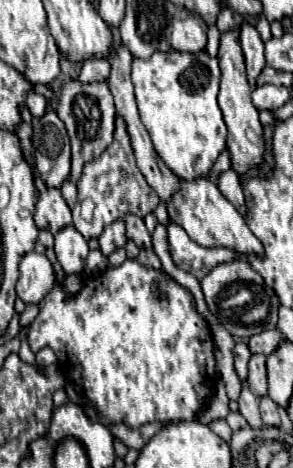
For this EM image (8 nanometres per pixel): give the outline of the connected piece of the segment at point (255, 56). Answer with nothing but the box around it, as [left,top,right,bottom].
[238,21,266,85]

